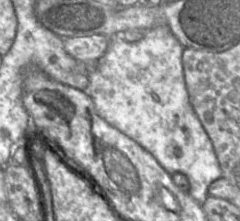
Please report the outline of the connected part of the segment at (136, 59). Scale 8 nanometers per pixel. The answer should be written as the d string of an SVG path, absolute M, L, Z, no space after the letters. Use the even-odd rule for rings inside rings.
M166 25L146 31L138 42L129 43L121 35L109 37L106 52L88 74L88 95L108 124L150 152L170 175L184 174L190 183L189 195L202 205L209 185L222 177L222 171L189 101L182 66L184 49Z

